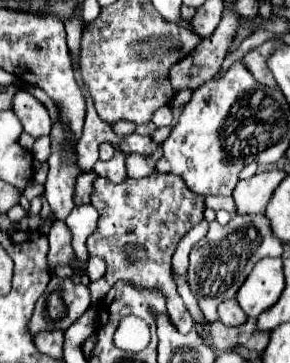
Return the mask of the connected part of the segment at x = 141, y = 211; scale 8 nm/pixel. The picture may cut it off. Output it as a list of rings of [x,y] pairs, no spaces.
[[[156,170],[150,176],[126,178],[120,184],[96,176],[92,186],[92,206],[98,210],[100,218],[96,230],[86,240],[86,248],[92,256],[100,256],[108,268],[100,280],[90,282],[92,304],[102,300],[116,280],[158,288],[168,298],[168,316],[172,324],[182,334],[188,334],[194,328],[194,322],[176,290],[176,282],[168,282],[168,274],[176,244],[194,224],[204,218],[204,196],[196,196],[196,192],[192,192],[184,180],[180,180],[180,176],[160,174]]]

